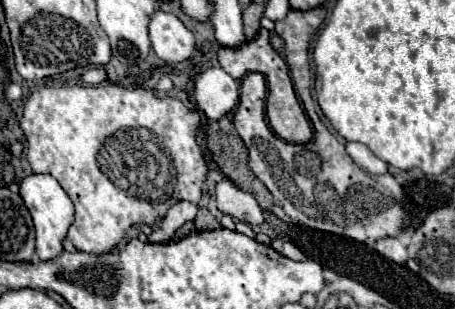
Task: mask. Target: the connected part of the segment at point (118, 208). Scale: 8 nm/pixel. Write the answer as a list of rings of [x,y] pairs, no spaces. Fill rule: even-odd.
[[[118,84],[40,88],[28,98],[20,122],[28,142],[26,158],[32,172],[54,176],[68,196],[72,196],[76,220],[68,230],[68,240],[78,250],[90,254],[112,252],[130,226],[156,224],[178,200],[200,202],[208,176],[208,164],[196,142],[200,124],[200,112],[186,108],[178,98],[156,98],[150,90],[130,90]]]

